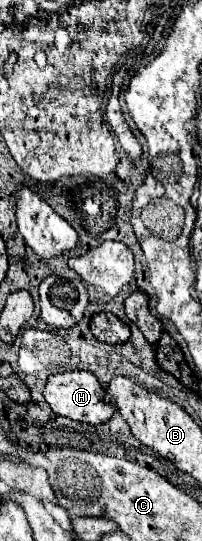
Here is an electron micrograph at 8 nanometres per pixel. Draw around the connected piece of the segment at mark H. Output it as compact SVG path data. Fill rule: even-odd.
M73 370L73 372L49 376L45 390L43 390L43 396L55 414L67 416L71 420L87 422L87 424L103 424L115 412L115 404L105 402L105 388L99 384L95 374L85 372L85 370Z

